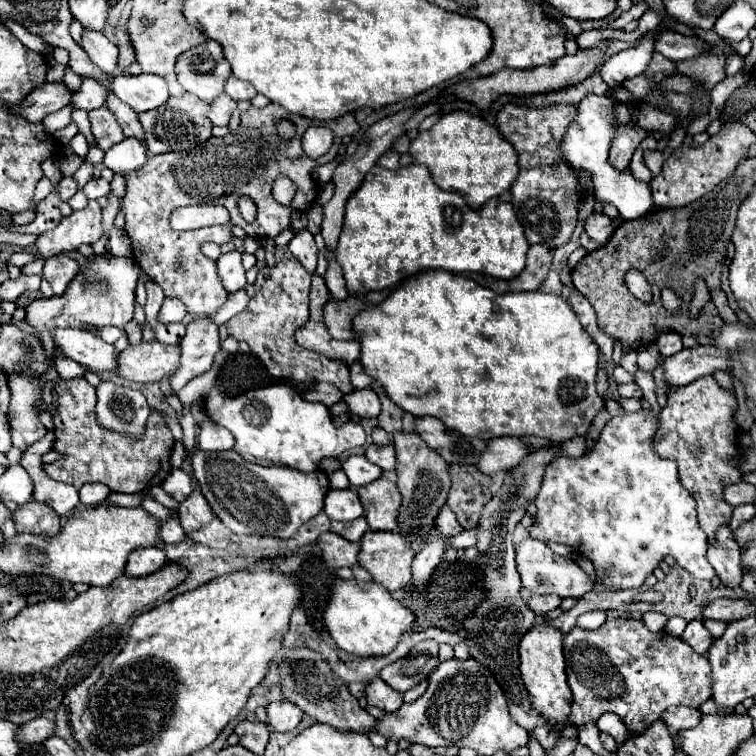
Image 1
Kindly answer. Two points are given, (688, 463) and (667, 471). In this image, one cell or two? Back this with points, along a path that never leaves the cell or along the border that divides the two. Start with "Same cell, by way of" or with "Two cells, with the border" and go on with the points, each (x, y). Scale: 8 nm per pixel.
Two cells, with the border (655, 434), (652, 440), (657, 455), (663, 459), (675, 461), (678, 467), (679, 481), (691, 494), (691, 497), (695, 499), (696, 503)

